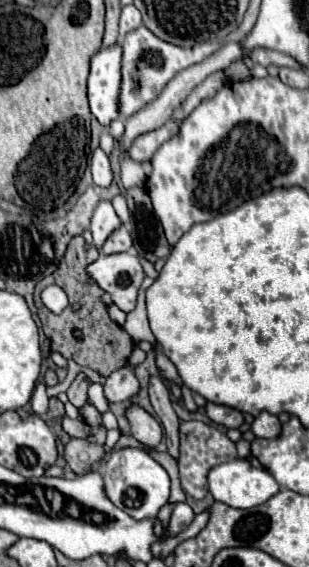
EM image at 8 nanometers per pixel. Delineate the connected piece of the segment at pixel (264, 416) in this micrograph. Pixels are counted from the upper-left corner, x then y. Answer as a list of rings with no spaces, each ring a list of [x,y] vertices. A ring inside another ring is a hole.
[[[260,412],[252,424],[252,432],[258,438],[278,438],[280,436],[280,420],[270,412]]]

